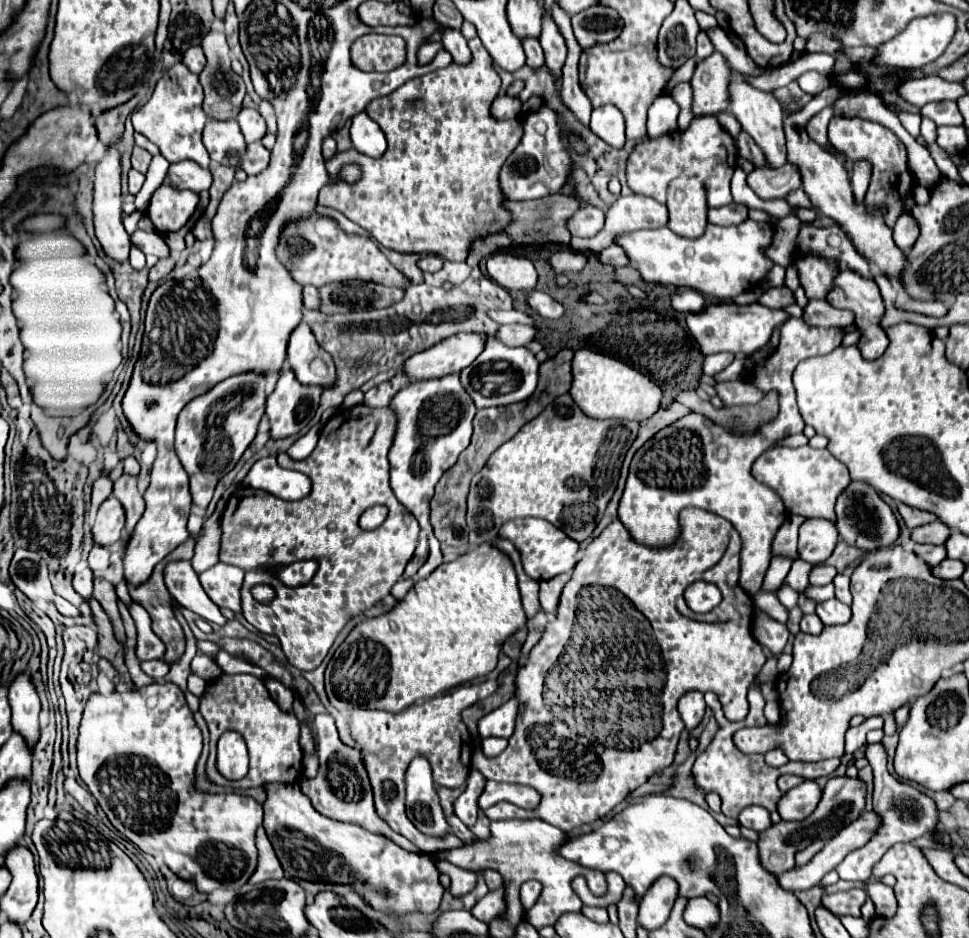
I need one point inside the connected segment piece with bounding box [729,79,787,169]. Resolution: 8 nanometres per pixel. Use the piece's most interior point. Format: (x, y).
(759, 113)

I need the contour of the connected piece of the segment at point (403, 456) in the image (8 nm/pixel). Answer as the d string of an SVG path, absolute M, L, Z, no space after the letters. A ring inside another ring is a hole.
M453 373L439 379L413 381L393 397L391 407L395 407L395 413L399 415L395 443L389 451L391 489L401 505L405 505L415 515L421 531L427 531L429 555L417 572L423 579L444 562L440 542L430 524L431 497L441 475L455 465L459 453L469 445L475 405L469 393L463 389L459 375Z

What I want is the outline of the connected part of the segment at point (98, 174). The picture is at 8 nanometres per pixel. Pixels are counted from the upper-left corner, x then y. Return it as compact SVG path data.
M107 147L105 157L99 161L95 169L95 195L93 195L93 217L95 217L95 235L105 251L117 263L129 259L131 241L123 227L123 209L121 209L121 161L119 147Z

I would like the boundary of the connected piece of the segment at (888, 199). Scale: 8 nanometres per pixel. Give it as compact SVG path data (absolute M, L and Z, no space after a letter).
M835 116L829 121L829 143L847 155L849 161L869 161L871 163L871 181L869 181L869 195L865 195L863 205L867 209L883 209L885 225L893 227L895 221L903 213L911 213L915 207L913 199L913 187L915 181L909 173L907 165L907 147L899 141L895 133L891 133L887 127L867 121L860 117L848 118Z

